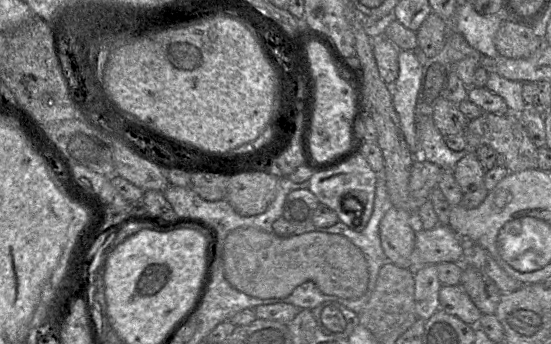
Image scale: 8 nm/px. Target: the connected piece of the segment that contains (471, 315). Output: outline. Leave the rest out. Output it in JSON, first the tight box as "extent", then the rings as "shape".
{"extent":[439,284,482,326],"shape":[[[461,284],[442,285],[439,291],[439,309],[470,326],[476,326],[482,315]]]}

